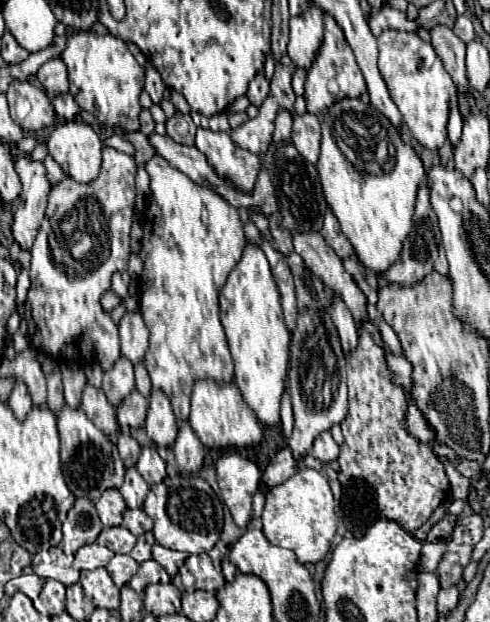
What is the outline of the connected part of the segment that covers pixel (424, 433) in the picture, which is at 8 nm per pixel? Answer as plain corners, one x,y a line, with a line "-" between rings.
407,395
407,403
409,403
409,413
407,413
407,429
419,439
419,441
427,441
431,443
433,439
433,431
429,429
429,425
425,423
421,411
415,407
415,403
411,401
411,395

